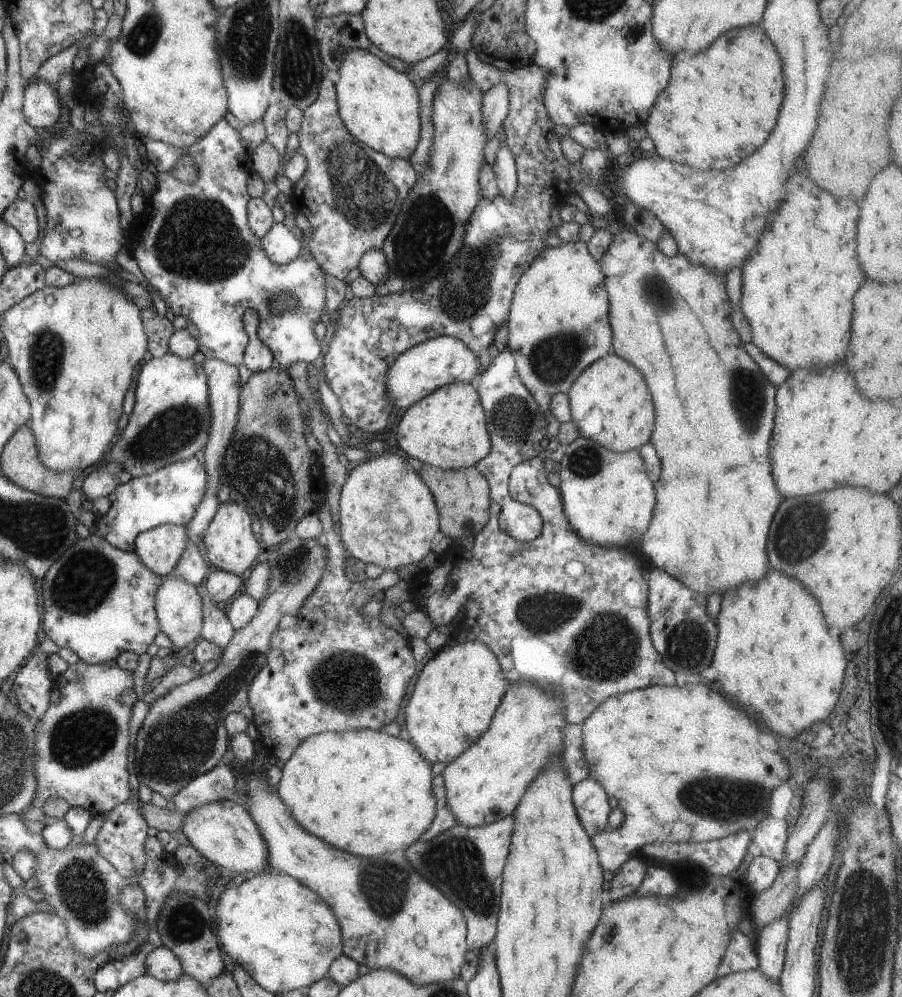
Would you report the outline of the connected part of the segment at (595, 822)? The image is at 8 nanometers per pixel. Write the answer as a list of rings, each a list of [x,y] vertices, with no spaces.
[[[585,778],[572,786],[571,800],[580,825],[593,838],[598,832],[607,830],[610,813],[608,796],[602,786]]]

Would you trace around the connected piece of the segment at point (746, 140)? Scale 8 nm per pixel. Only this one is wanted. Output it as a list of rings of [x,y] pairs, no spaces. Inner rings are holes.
[[[759,24],[726,30],[703,52],[675,53],[670,65],[670,81],[643,122],[657,155],[701,171],[719,170],[753,154],[767,140],[783,100],[784,82],[780,56]]]

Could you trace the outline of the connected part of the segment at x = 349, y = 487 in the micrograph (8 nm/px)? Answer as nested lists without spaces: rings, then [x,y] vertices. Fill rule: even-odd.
[[[394,453],[375,455],[352,468],[340,488],[338,528],[348,554],[383,570],[419,562],[439,536],[433,495],[409,464]]]

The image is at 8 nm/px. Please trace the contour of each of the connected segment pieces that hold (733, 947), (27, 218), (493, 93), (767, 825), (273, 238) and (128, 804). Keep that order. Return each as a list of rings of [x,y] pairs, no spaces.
[[[733,931],[721,962],[716,968],[716,977],[722,977],[734,972],[745,972],[757,966],[758,958],[756,950],[753,950],[753,944],[741,932]]]
[[[15,199],[2,214],[2,220],[18,230],[23,242],[33,242],[39,235],[35,207],[31,201]]]
[[[502,82],[494,84],[482,94],[481,116],[487,140],[501,131],[503,119],[508,111],[507,85]]]
[[[767,816],[757,823],[753,842],[761,850],[761,855],[779,862],[784,857],[784,844],[788,833],[784,819],[779,820]]]
[[[273,223],[260,238],[260,243],[267,258],[278,265],[291,262],[300,254],[301,244],[299,240],[283,223]]]
[[[139,800],[123,801],[104,813],[104,821],[92,842],[99,856],[110,862],[123,877],[135,877],[144,867],[142,844],[147,837],[148,826],[140,815],[140,804]]]

